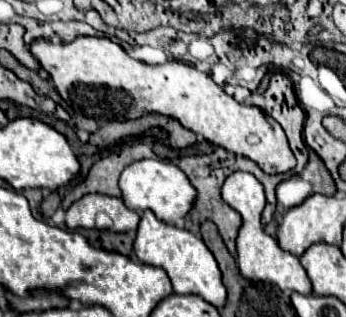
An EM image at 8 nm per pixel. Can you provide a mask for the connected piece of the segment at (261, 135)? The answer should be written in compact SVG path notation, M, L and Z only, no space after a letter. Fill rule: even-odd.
M77 37L71 43L35 39L31 53L51 75L65 103L99 125L109 121L139 119L145 113L161 113L177 119L185 129L203 135L213 145L255 161L265 173L287 173L295 167L295 155L283 127L259 107L237 103L207 73L183 61L147 65L129 57L107 37Z

